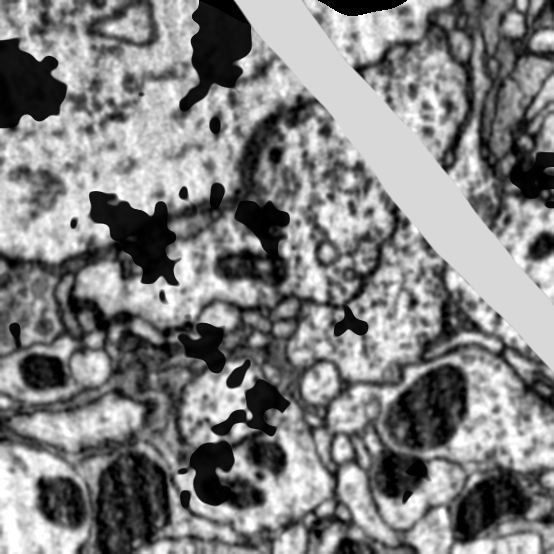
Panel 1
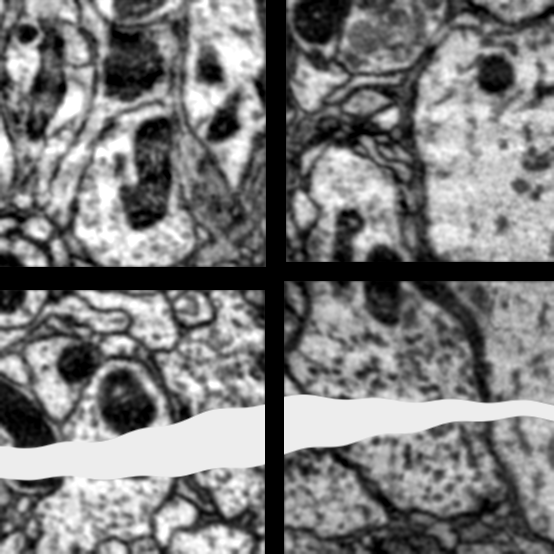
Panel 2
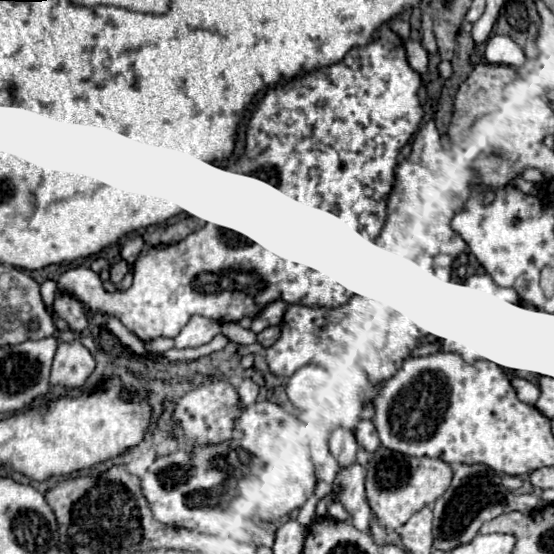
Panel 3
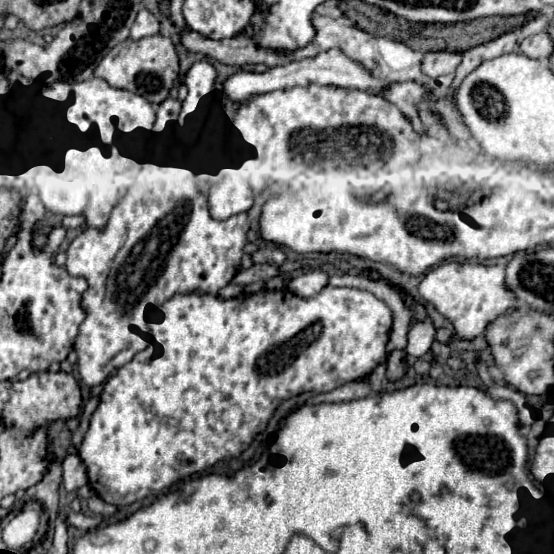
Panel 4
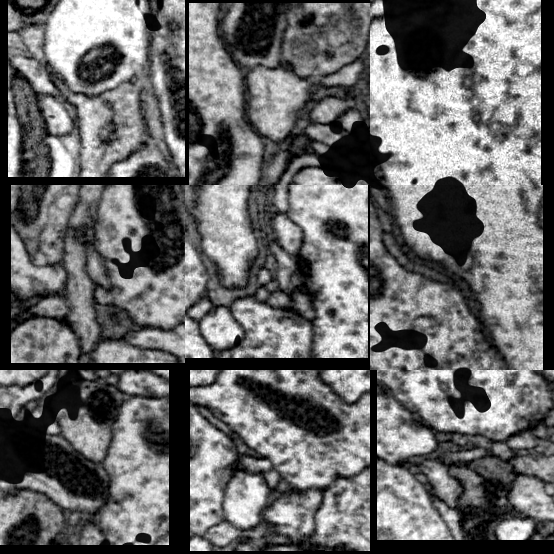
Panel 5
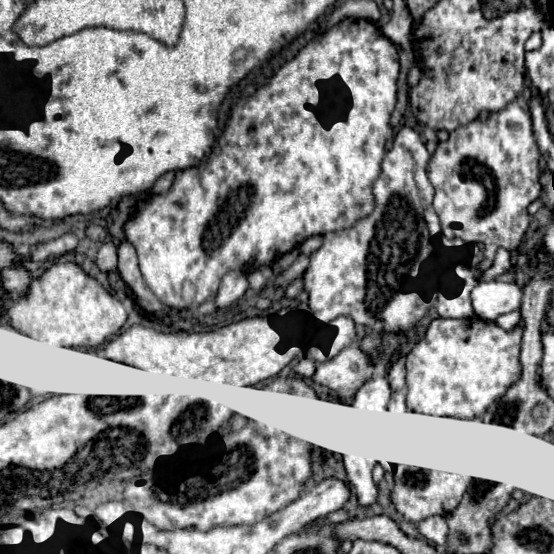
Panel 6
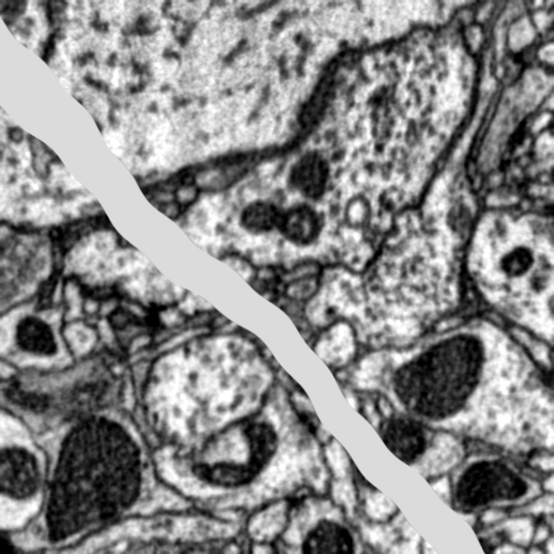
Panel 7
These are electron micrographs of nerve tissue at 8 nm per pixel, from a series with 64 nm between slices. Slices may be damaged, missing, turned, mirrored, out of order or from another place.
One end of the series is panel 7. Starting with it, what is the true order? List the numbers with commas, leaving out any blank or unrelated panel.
7, 1, 3, 2, 5, 4, 6

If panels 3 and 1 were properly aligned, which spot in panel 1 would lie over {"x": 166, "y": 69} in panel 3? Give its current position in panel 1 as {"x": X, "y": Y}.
{"x": 162, "y": 104}

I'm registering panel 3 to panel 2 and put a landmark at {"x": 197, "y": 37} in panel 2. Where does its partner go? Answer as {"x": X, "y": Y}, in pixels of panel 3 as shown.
{"x": 64, "y": 465}

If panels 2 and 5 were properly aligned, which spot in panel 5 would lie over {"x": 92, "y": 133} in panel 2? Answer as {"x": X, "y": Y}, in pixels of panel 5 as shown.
{"x": 91, "y": 195}

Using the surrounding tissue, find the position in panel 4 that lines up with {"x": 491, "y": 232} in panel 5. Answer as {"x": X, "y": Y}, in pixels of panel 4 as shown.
{"x": 295, "y": 492}

